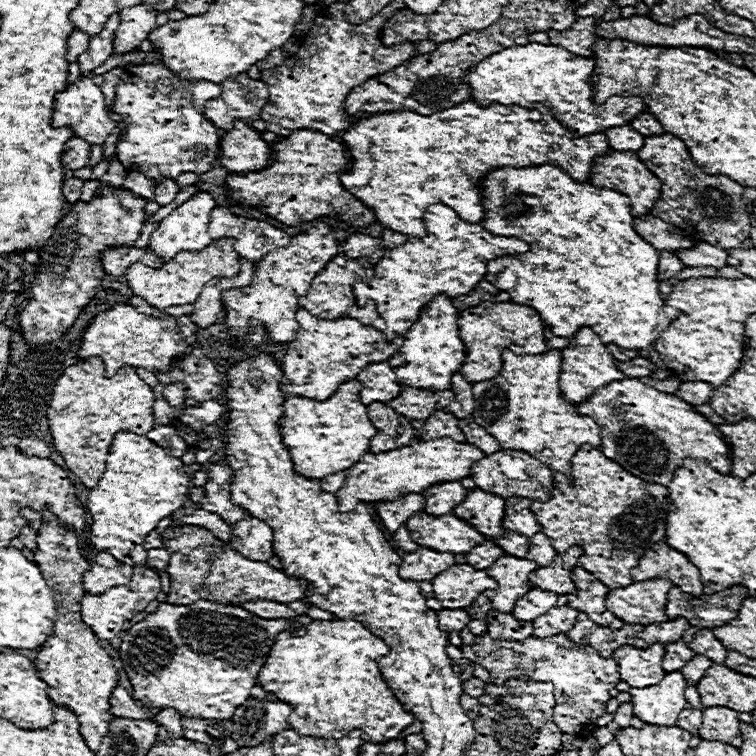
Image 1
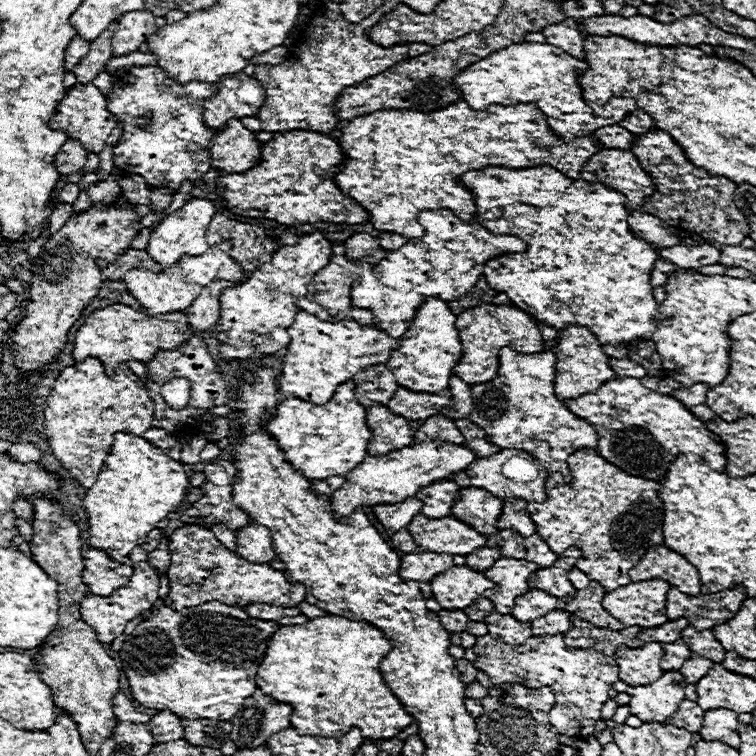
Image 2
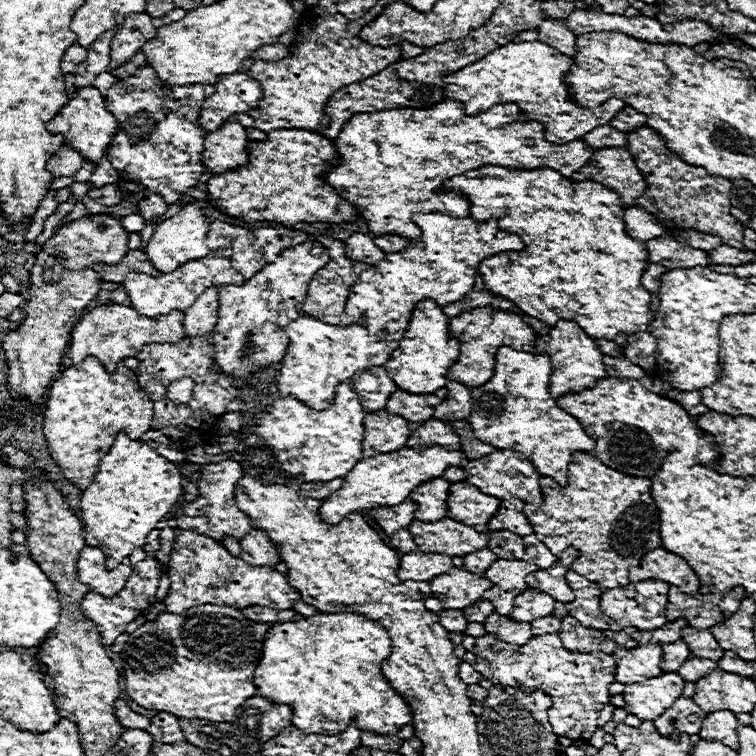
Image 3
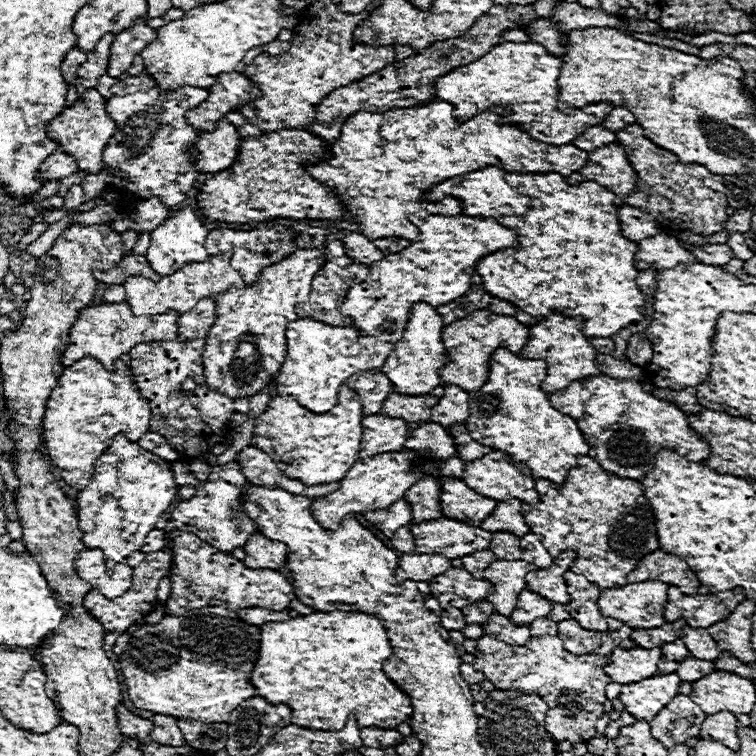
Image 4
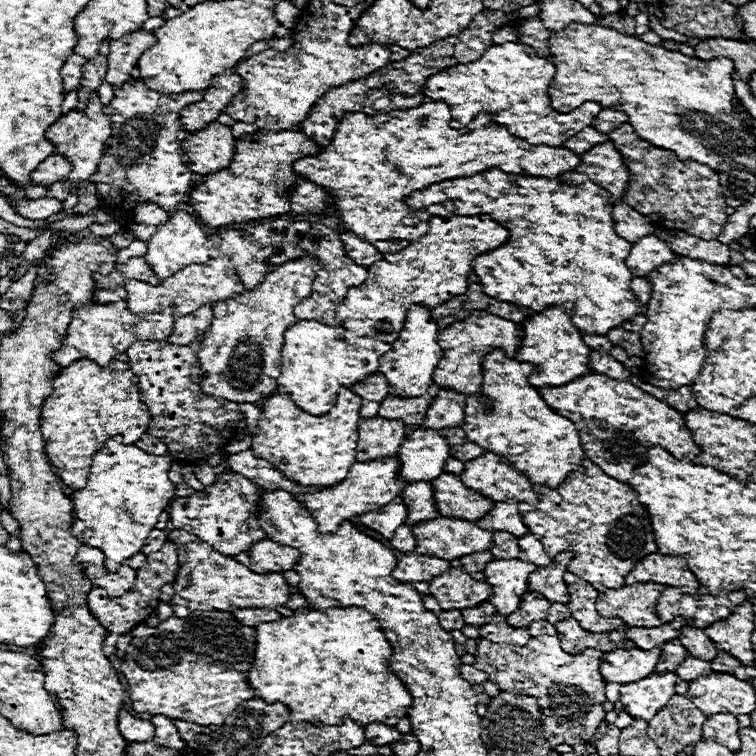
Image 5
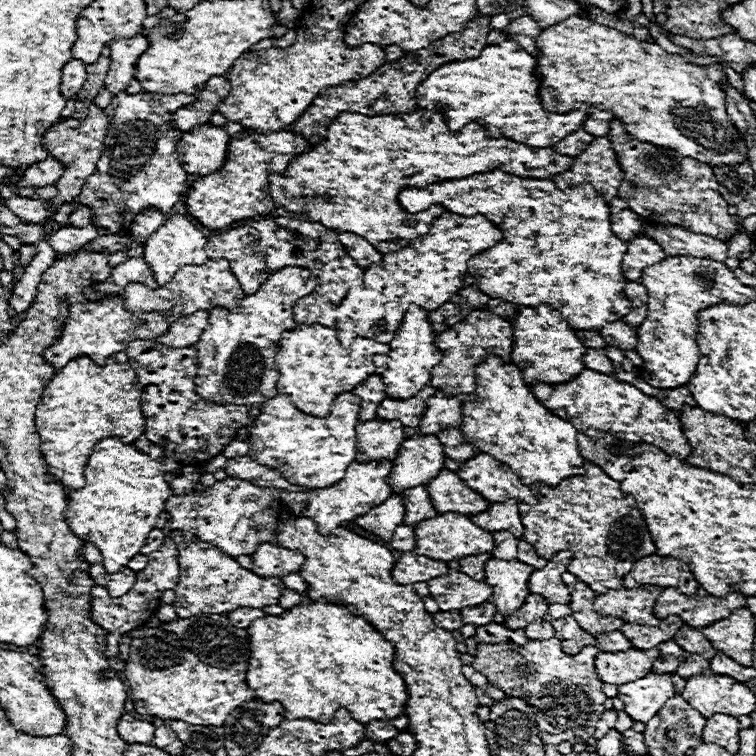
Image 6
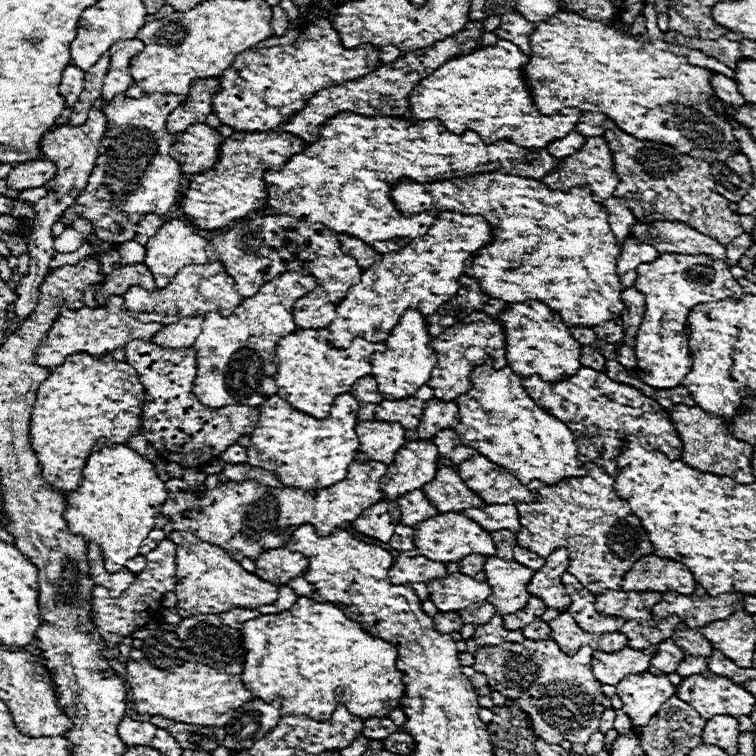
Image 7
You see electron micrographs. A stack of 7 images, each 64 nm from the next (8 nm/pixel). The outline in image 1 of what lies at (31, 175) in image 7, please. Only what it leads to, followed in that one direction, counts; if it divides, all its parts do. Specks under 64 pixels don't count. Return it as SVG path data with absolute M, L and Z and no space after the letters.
M74 136L68 146L66 146L66 152L64 152L64 166L68 170L78 170L78 168L84 168L90 160L90 146L84 138L78 138Z

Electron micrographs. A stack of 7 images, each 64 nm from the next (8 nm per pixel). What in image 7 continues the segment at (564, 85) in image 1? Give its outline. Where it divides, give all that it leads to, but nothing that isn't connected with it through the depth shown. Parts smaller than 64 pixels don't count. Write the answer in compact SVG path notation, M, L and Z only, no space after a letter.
M508 40L448 60L440 68L436 68L428 78L422 78L420 84L412 90L410 104L420 104L420 108L410 108L412 118L436 118L444 122L444 126L454 134L474 130L486 142L508 140L516 142L518 146L546 148L548 142L564 138L564 134L570 134L576 128L580 112L566 116L540 114L534 104L530 86L524 82L522 74L522 68L528 64L528 60L530 58Z

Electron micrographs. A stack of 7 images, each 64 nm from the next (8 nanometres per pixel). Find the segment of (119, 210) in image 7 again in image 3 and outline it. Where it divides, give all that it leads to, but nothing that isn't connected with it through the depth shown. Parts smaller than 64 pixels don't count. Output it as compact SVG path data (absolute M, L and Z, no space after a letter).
M142 66L134 72L132 78L116 82L108 94L108 110L116 116L120 122L120 130L114 138L114 142L108 146L108 160L118 170L120 180L126 182L140 182L144 190L150 194L160 194L166 198L168 204L174 204L180 200L180 196L190 188L196 186L200 174L206 172L206 166L202 164L202 152L204 152L204 136L206 130L198 126L198 116L202 110L202 102L212 96L216 88L212 84L190 84L190 86L168 86L164 84L152 66Z

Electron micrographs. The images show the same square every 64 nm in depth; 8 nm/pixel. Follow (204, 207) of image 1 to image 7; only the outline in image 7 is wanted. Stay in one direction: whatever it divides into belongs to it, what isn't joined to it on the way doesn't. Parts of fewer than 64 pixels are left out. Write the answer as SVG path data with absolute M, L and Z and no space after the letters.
M172 218L170 222L166 222L146 244L144 264L148 266L148 270L152 270L152 276L156 278L156 286L158 288L168 286L168 282L172 282L172 278L176 276L176 270L180 270L182 266L208 262L206 244L208 244L208 240L194 234L194 230L186 222L182 222L178 218Z

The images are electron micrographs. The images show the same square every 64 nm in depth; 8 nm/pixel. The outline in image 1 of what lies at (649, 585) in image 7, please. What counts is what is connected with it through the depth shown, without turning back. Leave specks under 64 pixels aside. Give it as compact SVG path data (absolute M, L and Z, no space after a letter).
M658 542L656 546L650 546L640 558L640 564L632 568L632 578L640 582L664 578L692 596L700 596L704 586L698 568L688 560L686 554L668 546L668 542Z

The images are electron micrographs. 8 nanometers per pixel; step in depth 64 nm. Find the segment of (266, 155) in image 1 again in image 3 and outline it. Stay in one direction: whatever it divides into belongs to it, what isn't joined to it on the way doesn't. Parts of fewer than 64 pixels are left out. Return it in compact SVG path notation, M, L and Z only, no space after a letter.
M234 120L224 122L220 130L214 130L212 134L208 132L204 138L204 166L214 174L246 166L248 142L250 136L244 126Z

